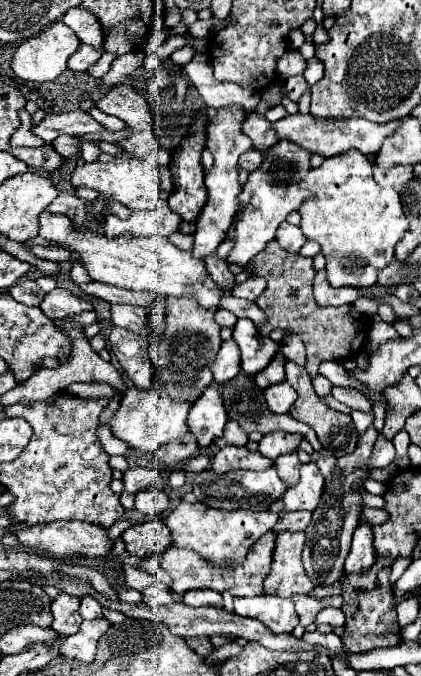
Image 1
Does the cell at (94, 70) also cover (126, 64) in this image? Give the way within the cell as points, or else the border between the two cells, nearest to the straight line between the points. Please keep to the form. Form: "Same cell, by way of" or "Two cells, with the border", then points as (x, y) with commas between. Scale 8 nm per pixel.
Two cells, with the border (98, 82), (109, 72), (109, 69), (111, 69), (111, 65), (113, 61), (117, 58), (117, 56)

